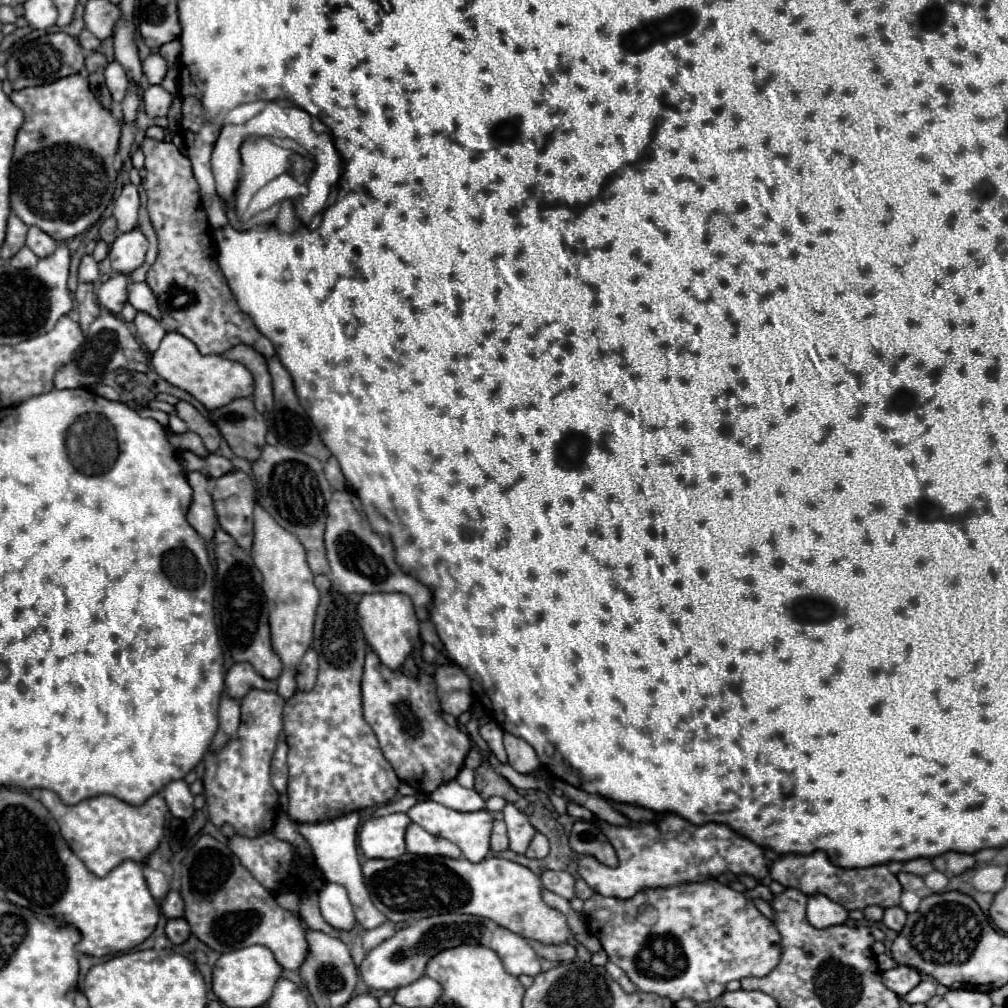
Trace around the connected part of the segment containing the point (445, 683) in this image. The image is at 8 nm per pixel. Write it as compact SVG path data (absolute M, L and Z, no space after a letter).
M455 664L439 666L435 670L435 684L437 684L437 696L443 712L457 718L459 714L471 708L473 704L471 682L459 666Z

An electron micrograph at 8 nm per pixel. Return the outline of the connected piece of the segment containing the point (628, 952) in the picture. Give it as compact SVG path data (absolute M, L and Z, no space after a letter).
M717 880L643 890L629 900L593 894L585 900L583 914L587 916L589 932L601 940L609 960L627 972L637 990L655 992L671 1002L681 998L691 998L695 1002L715 1000L725 992L727 982L747 976L765 976L777 966L781 956L781 936L775 924L767 920L749 898L729 886L719 884Z

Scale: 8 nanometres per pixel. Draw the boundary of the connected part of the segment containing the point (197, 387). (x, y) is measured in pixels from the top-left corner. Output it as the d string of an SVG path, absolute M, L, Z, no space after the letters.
M177 332L165 334L159 350L153 352L153 356L151 356L151 368L161 378L165 378L169 384L173 384L173 386L189 392L193 398L197 398L207 410L217 410L237 398L249 398L253 392L251 372L247 372L247 368L243 368L243 364L231 362L217 354L205 356L197 350L197 346L191 340L187 340L185 336L177 334Z

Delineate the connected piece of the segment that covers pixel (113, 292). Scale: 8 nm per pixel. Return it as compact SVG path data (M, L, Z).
M115 274L109 282L105 282L99 288L97 292L99 306L111 314L119 314L127 302L127 284L130 283L130 275Z

